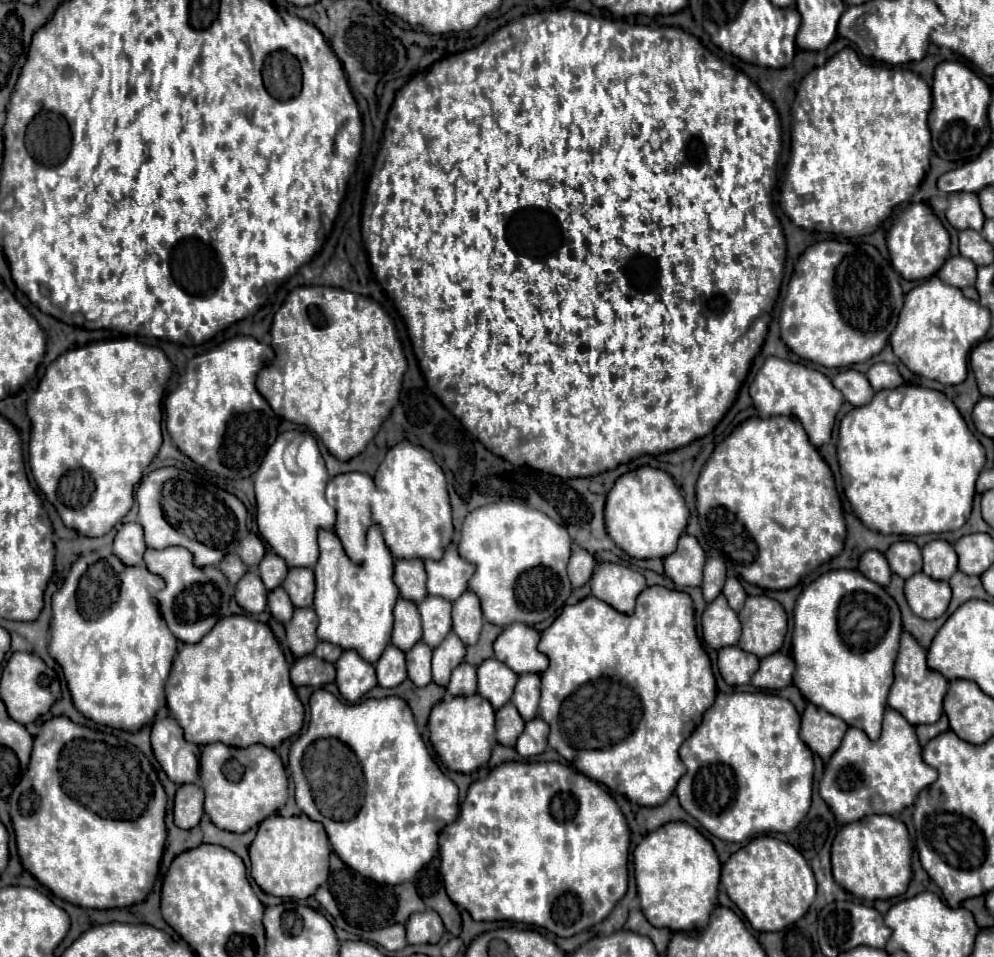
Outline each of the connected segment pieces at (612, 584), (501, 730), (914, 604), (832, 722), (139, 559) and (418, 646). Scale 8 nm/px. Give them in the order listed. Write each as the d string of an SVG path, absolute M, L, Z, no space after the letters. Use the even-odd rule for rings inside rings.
M609 561L597 565L589 583L593 597L605 601L607 605L623 613L633 611L637 595L647 587L641 573Z
M505 703L501 709L497 709L497 721L495 721L495 729L497 729L497 741L501 745L513 747L525 727L523 717L519 715L517 707L513 703Z
M915 573L905 581L905 597L915 615L921 619L937 619L949 607L951 587L947 581Z
M807 703L801 717L801 739L817 753L821 759L829 759L833 751L839 747L843 735L847 731L847 723L825 709Z
M123 523L113 541L113 553L125 565L143 565L143 551L147 549L143 541L143 527L139 523Z
M423 641L415 643L415 647L411 647L407 651L407 671L409 671L409 679L423 687L427 683L431 683L431 647L427 647Z

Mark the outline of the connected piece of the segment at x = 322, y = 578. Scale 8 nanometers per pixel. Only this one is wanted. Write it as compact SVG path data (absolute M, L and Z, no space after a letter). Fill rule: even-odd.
M371 525L367 531L365 559L355 563L347 557L339 537L331 529L319 529L319 561L313 567L315 573L315 613L319 617L317 637L339 645L341 649L355 649L367 663L375 663L387 643L391 641L393 605L399 597L399 589L393 581L395 559L383 543L383 531L379 525Z

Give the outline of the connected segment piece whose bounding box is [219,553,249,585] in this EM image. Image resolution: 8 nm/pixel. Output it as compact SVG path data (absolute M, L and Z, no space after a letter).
M231 553L231 555L225 555L225 559L219 563L219 569L225 573L225 577L229 579L229 583L235 585L247 573L249 567L239 559L239 555Z

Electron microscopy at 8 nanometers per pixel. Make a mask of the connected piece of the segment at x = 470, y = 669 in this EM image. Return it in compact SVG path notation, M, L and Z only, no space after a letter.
M461 663L447 685L447 691L451 695L473 695L477 691L477 669L469 663Z

